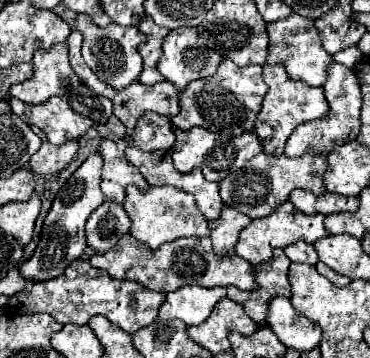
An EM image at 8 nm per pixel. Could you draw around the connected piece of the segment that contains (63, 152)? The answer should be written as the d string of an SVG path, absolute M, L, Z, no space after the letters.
M43 135L41 149L35 155L31 155L29 165L39 175L55 175L75 157L75 153L77 153L77 143L73 139L69 139L63 145L53 145Z

